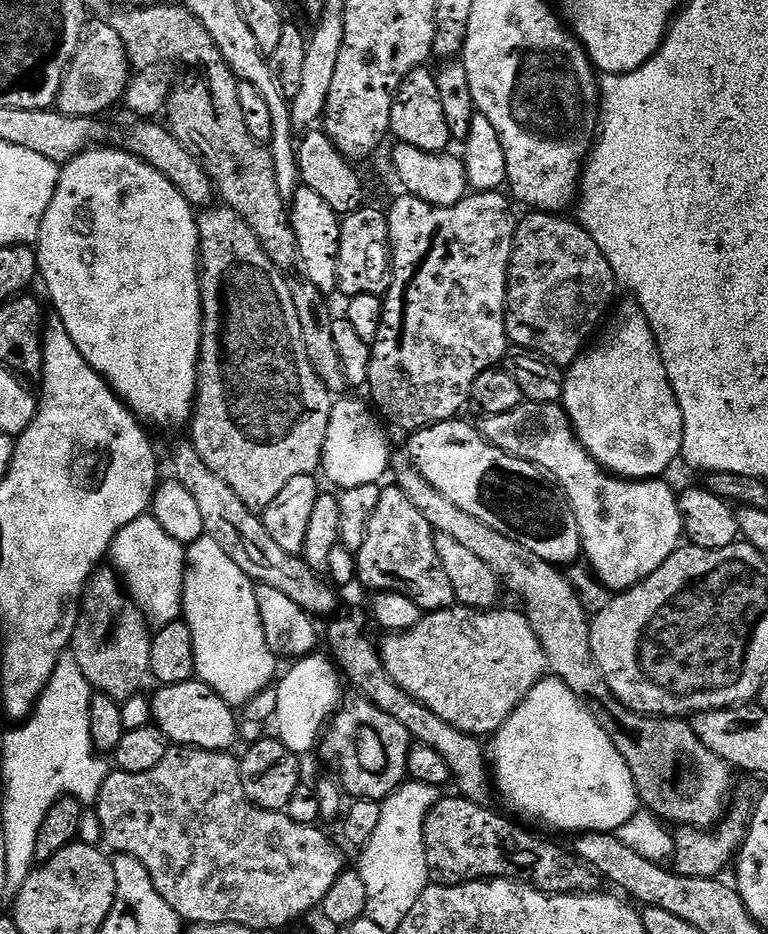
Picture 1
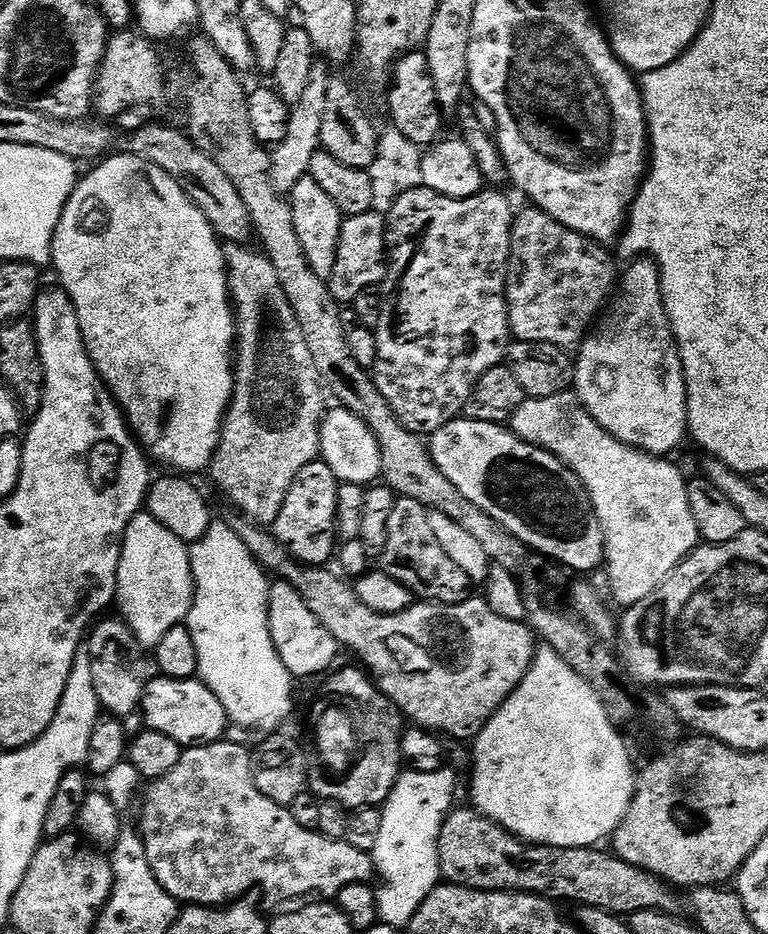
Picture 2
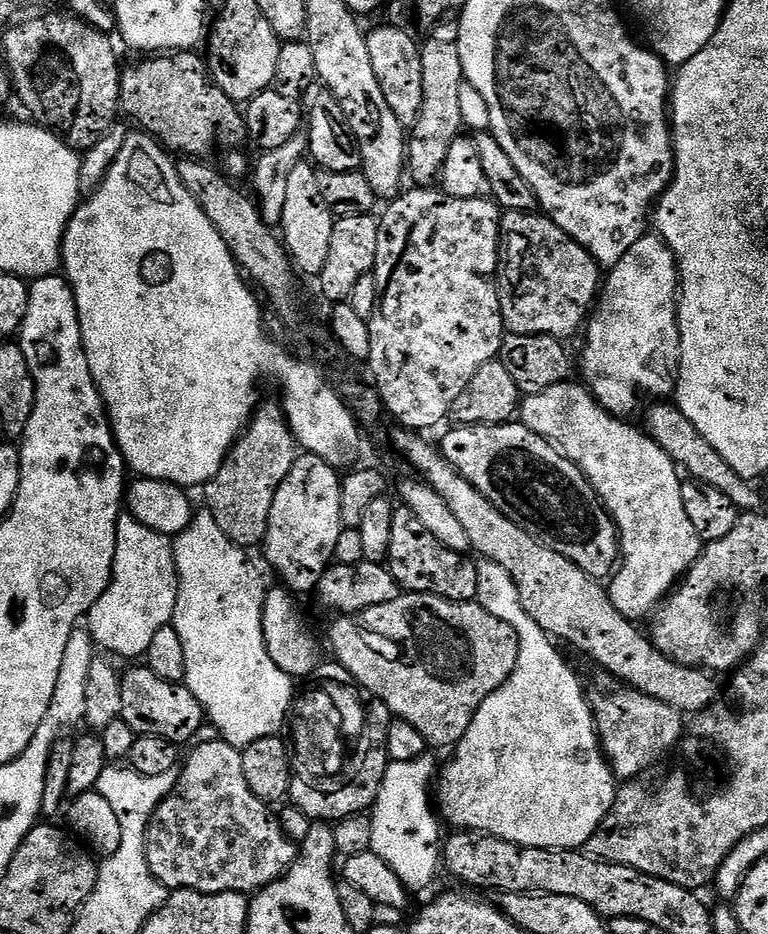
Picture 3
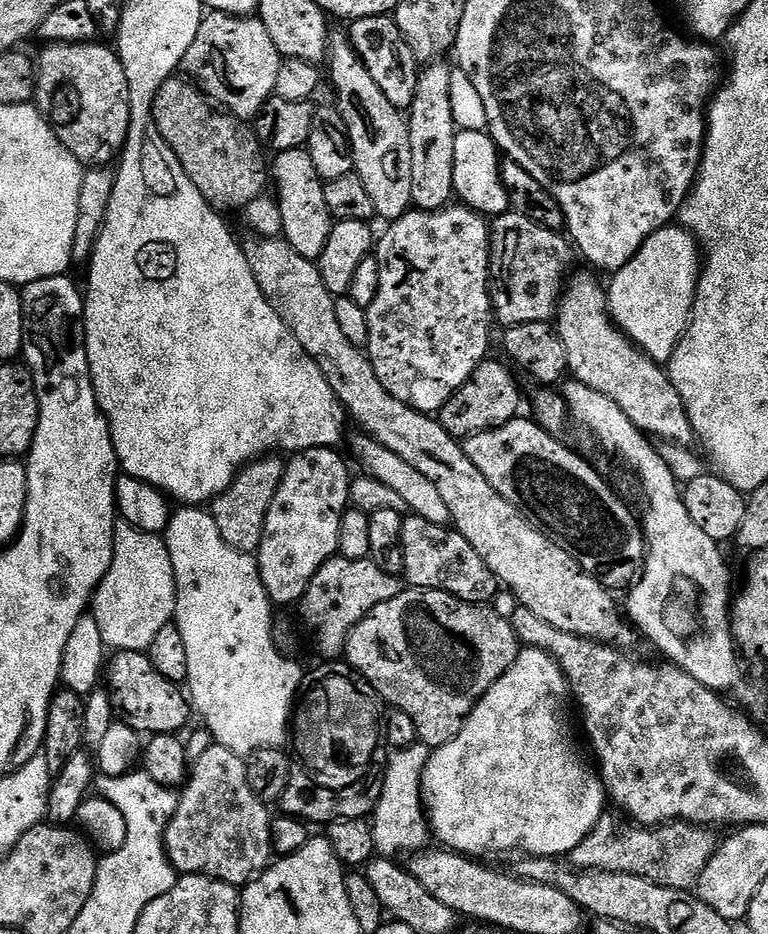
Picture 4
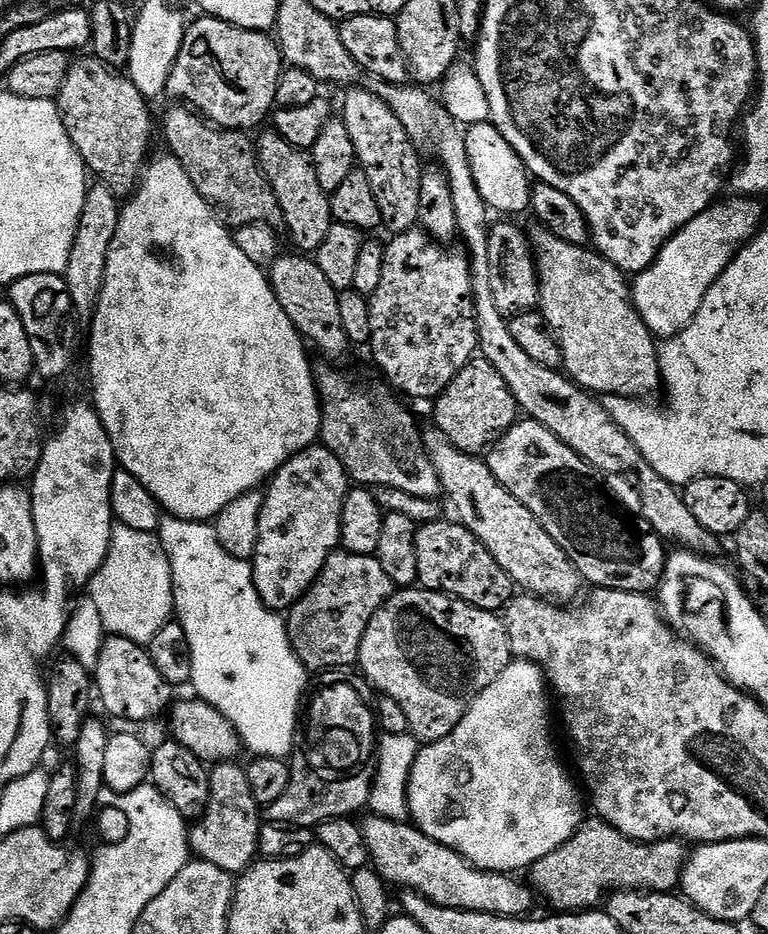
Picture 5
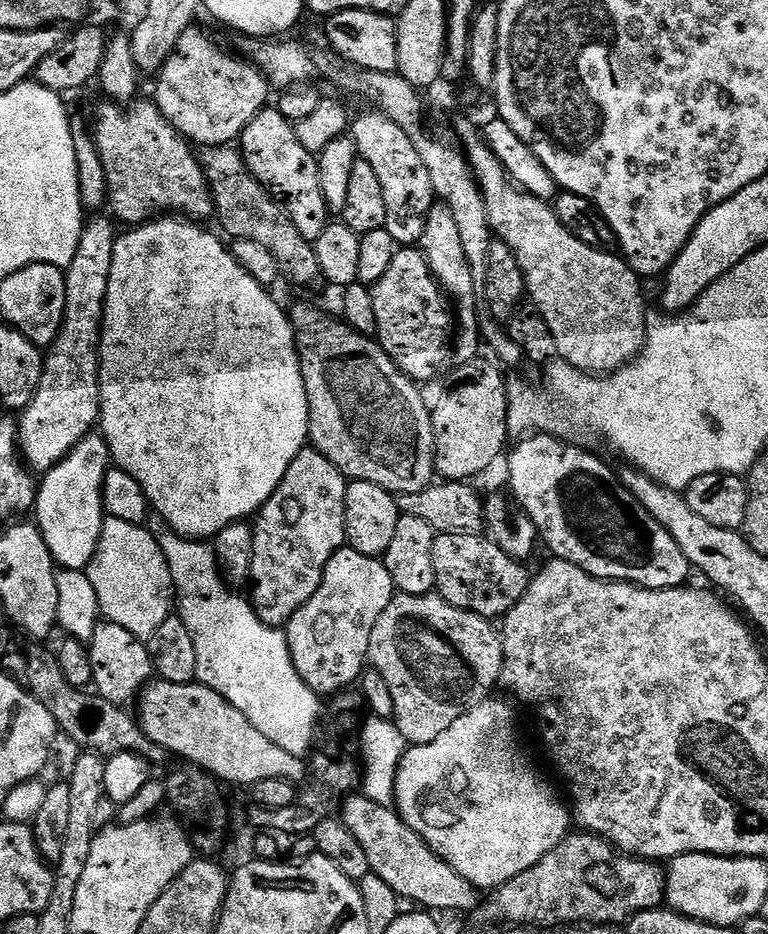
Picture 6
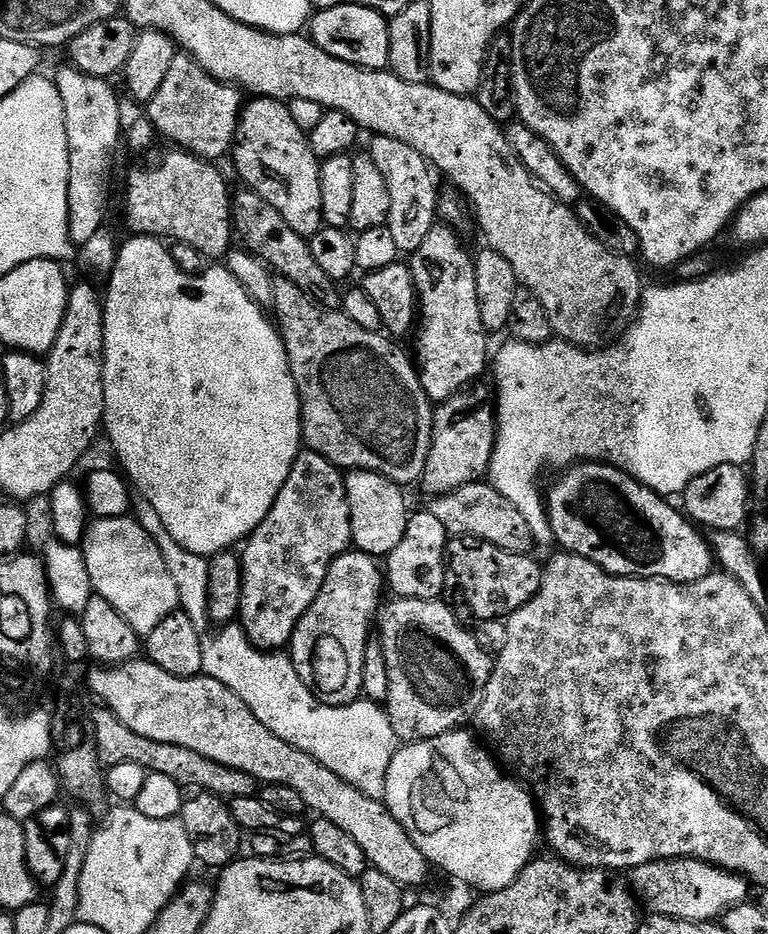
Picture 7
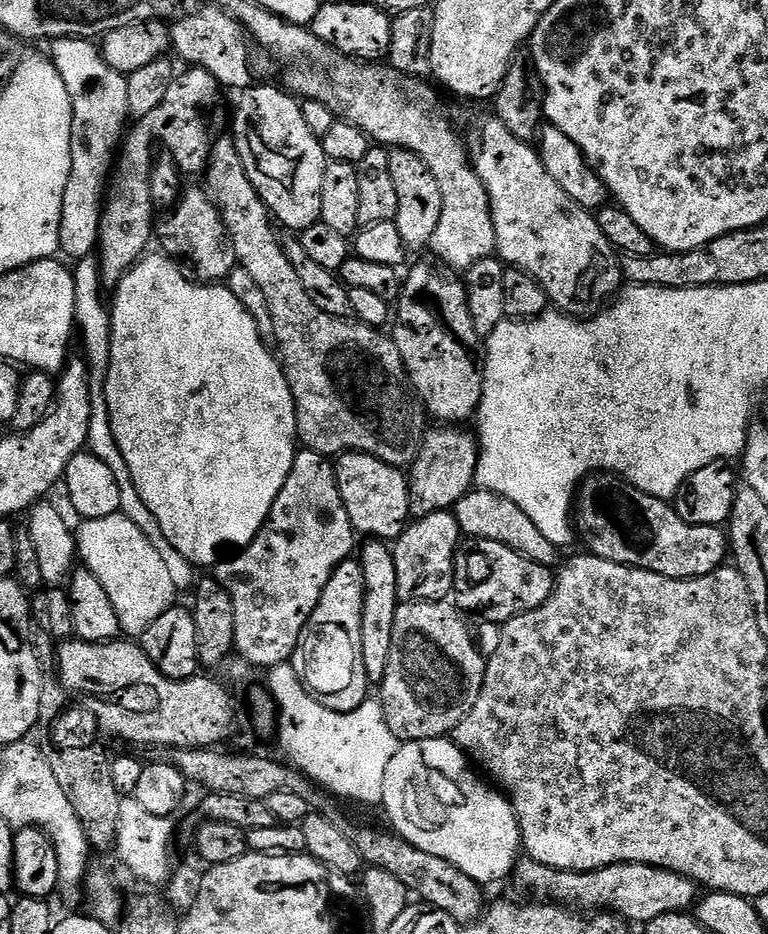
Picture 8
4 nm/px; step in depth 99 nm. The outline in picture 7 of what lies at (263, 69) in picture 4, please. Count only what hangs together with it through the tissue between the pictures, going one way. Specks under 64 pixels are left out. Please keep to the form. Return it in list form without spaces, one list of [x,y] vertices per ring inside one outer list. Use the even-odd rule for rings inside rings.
[[[178,58],[158,94],[147,105],[146,112],[153,124],[156,125],[157,133],[168,140],[177,140],[179,147],[185,152],[194,152],[205,160],[219,161],[219,156],[227,157],[234,147],[236,127],[240,124],[242,111],[242,92],[239,87],[231,84],[222,84],[201,68],[191,58]]]

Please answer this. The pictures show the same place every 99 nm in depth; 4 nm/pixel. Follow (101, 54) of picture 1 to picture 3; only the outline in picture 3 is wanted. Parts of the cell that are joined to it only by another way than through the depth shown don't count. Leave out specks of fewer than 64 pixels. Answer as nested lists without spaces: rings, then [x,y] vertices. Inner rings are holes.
[[[176,50],[171,54],[156,54],[145,64],[140,64],[137,68],[123,69],[120,78],[120,106],[123,115],[136,116],[136,120],[141,129],[149,136],[155,138],[169,153],[177,154],[184,158],[208,158],[212,152],[212,147],[221,140],[224,144],[232,144],[239,136],[245,135],[244,118],[237,101],[231,100],[217,84],[213,84],[211,79],[203,71],[196,67],[201,67],[202,60],[196,57],[197,53],[192,50]]]

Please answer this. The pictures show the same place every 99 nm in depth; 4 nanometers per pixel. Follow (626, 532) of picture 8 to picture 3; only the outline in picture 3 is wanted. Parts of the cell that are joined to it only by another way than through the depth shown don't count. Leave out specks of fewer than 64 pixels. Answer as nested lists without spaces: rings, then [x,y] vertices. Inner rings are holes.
[[[509,422],[506,424],[466,424],[453,427],[451,430],[453,432],[445,434],[444,441],[439,441],[438,447],[440,451],[459,470],[462,478],[466,478],[466,482],[470,482],[470,486],[478,489],[499,512],[506,514],[518,527],[526,529],[535,540],[542,542],[550,550],[562,554],[562,558],[574,562],[574,566],[578,566],[586,575],[592,577],[593,580],[604,582],[615,573],[622,559],[620,555],[620,531],[616,529],[616,524],[612,521],[611,512],[604,507],[603,502],[600,501],[600,495],[590,486],[590,482],[582,474],[582,470],[578,465],[567,460],[549,440],[544,440],[538,434],[534,434],[534,430],[530,430],[519,422]]]

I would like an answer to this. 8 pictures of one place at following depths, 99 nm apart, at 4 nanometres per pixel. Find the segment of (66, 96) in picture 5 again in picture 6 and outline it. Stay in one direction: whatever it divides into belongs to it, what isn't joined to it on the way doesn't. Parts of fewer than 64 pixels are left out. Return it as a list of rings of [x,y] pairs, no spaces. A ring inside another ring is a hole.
[[[137,98],[127,106],[121,106],[111,102],[103,103],[104,104],[100,104],[96,108],[96,132],[94,128],[94,139],[96,141],[96,148],[100,151],[102,170],[106,170],[106,186],[108,187],[108,198],[106,204],[109,209],[112,207],[112,209],[110,209],[111,215],[115,217],[121,225],[128,224],[124,226],[139,226],[147,224],[153,214],[175,214],[177,217],[187,218],[193,222],[208,222],[204,221],[208,219],[211,221],[216,207],[212,201],[212,191],[208,185],[208,179],[200,165],[199,155],[194,151],[193,145],[189,143],[189,141],[185,140],[184,137],[180,135],[180,131],[178,131],[178,129],[176,129],[163,114],[161,114],[160,107],[151,99],[143,100],[143,98]]]

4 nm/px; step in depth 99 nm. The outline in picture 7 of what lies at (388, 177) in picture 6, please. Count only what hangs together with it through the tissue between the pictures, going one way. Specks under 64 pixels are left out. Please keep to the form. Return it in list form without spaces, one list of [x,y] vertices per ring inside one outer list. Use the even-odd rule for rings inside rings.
[[[376,136],[373,141],[370,154],[382,174],[386,174],[386,186],[390,186],[390,218],[386,227],[400,253],[410,254],[418,250],[418,246],[422,246],[426,234],[430,234],[430,230],[438,222],[441,193],[436,192],[437,177],[428,159],[418,154],[414,146],[406,146],[406,142],[398,142],[398,138],[389,136]]]

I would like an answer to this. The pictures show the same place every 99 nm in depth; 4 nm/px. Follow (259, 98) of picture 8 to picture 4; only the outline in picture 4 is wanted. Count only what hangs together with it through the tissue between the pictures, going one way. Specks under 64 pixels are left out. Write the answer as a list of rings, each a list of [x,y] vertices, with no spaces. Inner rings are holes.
[[[307,147],[277,152],[274,159],[270,164],[270,180],[274,188],[276,184],[274,195],[282,210],[282,238],[294,246],[302,258],[319,261],[322,250],[326,250],[326,242],[334,223],[334,217],[326,206],[326,182],[314,167],[314,158],[310,158]]]

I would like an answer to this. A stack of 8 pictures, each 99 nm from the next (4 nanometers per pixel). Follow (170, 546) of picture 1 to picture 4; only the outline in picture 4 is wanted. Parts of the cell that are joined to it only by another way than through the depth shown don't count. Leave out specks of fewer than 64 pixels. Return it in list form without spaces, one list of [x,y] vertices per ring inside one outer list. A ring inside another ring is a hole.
[[[117,519],[114,558],[110,562],[110,570],[106,570],[106,578],[102,578],[96,593],[92,596],[90,614],[98,622],[98,630],[102,634],[105,649],[116,652],[147,653],[150,642],[154,642],[154,634],[158,634],[162,626],[173,623],[176,615],[174,566],[170,562],[170,550],[166,550],[163,535],[138,530],[127,524],[125,520]]]

